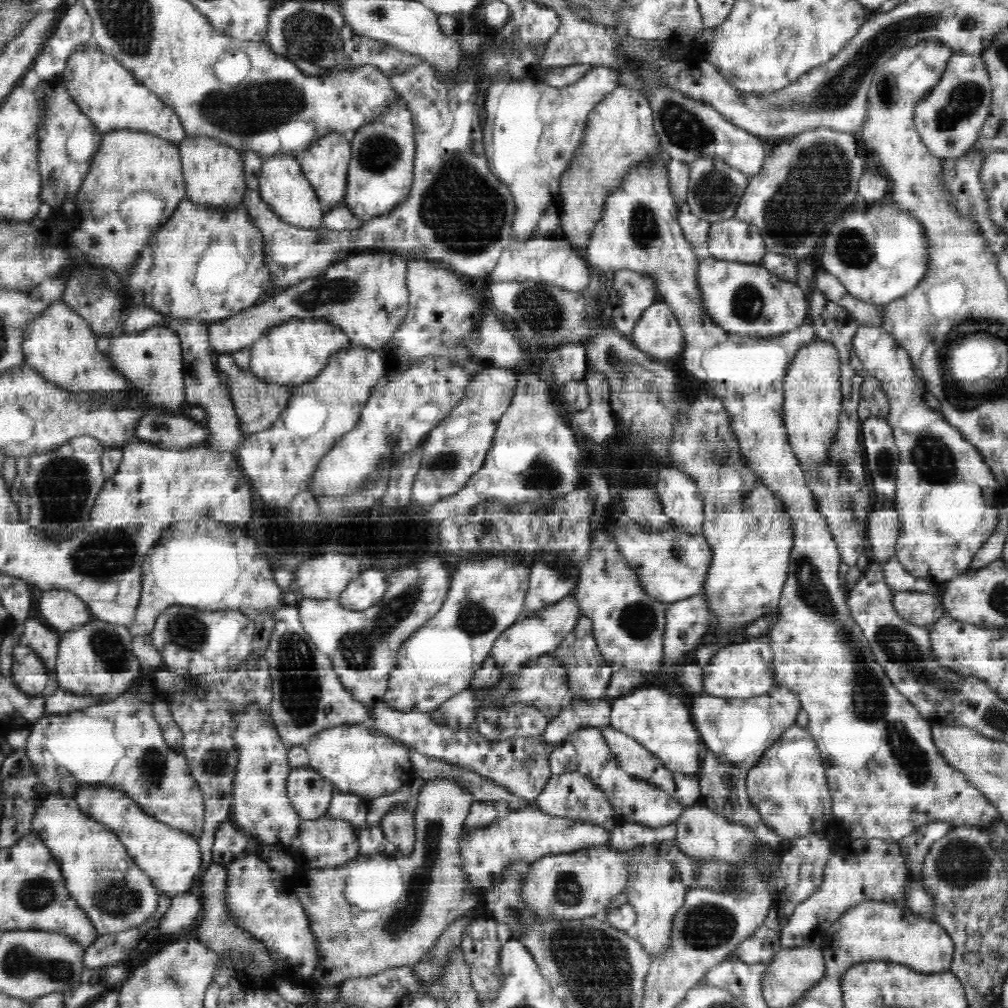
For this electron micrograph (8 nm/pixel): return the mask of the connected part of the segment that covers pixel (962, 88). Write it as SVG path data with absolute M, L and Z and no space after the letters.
M955 53L930 94L914 106L914 126L921 141L933 156L960 159L978 140L978 134L990 114L992 89L989 72L980 54Z

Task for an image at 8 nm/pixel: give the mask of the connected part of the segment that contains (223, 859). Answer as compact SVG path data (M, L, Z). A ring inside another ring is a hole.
M231 818L222 821L218 825L211 851L214 864L227 870L236 859L247 856L248 843L251 841L250 836L243 830L234 828Z

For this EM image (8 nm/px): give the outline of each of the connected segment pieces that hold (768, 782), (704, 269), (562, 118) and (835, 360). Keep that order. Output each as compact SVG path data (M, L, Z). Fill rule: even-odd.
M798 724L786 729L762 758L747 770L746 792L752 806L760 813L762 822L774 829L782 839L800 839L810 833L822 834L827 827L826 822L833 817L832 793L817 743L808 729Z
M708 256L700 260L697 283L706 314L737 338L766 339L808 322L807 294L792 281L781 279L762 264L727 261Z
M596 66L570 86L550 86L531 76L510 79L508 84L494 84L486 92L482 90L486 159L492 174L509 186L514 197L512 240L522 242L538 235L538 220L552 194L559 189L561 176L582 142L590 111L625 79L617 70Z
M815 339L802 346L789 364L783 381L785 402L782 422L788 431L789 445L800 462L801 469L814 470L826 462L827 452L839 430L841 412L841 363L836 347L829 342Z

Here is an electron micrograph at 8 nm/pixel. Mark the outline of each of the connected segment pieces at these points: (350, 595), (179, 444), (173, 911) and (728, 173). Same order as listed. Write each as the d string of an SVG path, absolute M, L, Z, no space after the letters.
M364 567L359 575L340 594L342 607L358 611L378 604L384 598L388 586L388 575L382 569Z
M152 411L140 418L137 442L150 443L168 450L188 450L206 442L210 431L206 422L188 420L188 416L163 411Z
M188 892L172 899L172 905L159 922L159 935L182 934L182 930L190 930L201 912L199 893Z
M700 158L690 163L686 207L694 216L710 224L734 218L736 208L748 186L748 175L718 158Z

